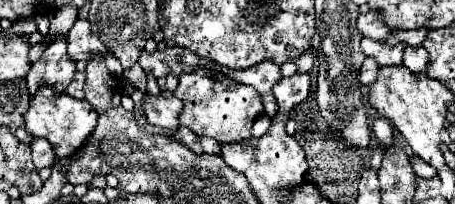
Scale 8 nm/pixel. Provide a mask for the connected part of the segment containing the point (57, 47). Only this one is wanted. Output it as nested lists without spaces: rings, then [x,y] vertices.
[[[58,37],[54,43],[50,43],[50,47],[46,47],[42,57],[28,71],[26,83],[28,83],[30,95],[36,95],[40,83],[54,85],[52,89],[56,93],[64,93],[66,87],[70,85],[74,73],[76,73],[76,63],[68,59],[66,39]]]

